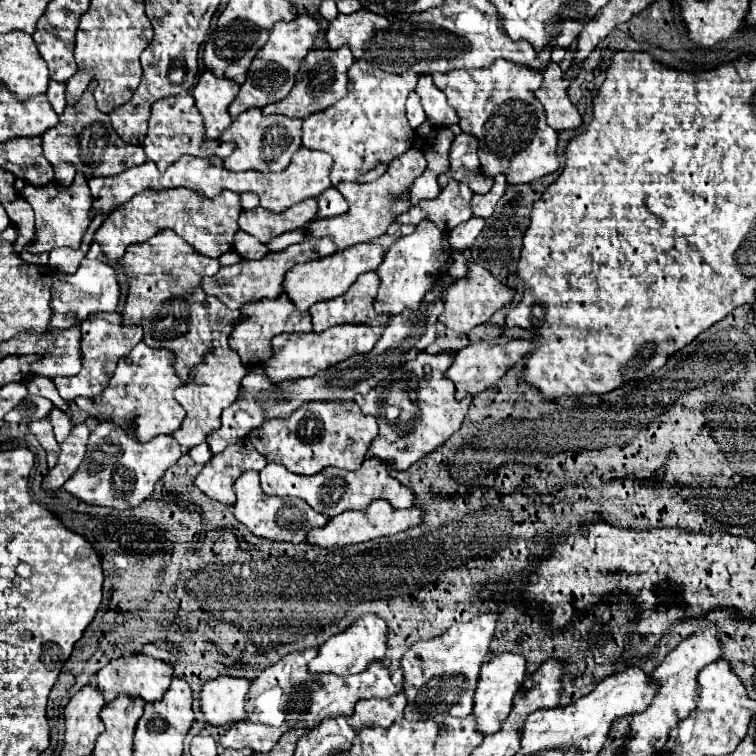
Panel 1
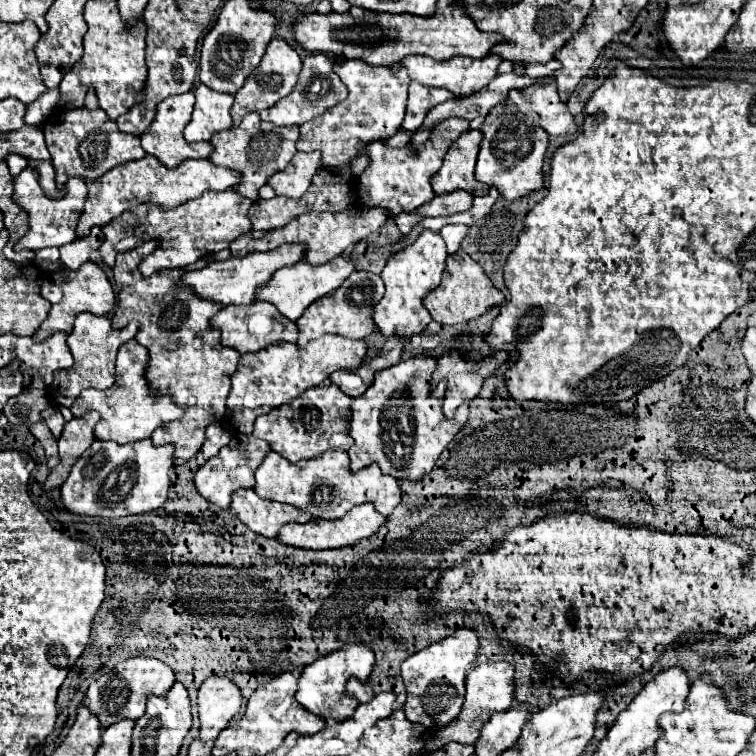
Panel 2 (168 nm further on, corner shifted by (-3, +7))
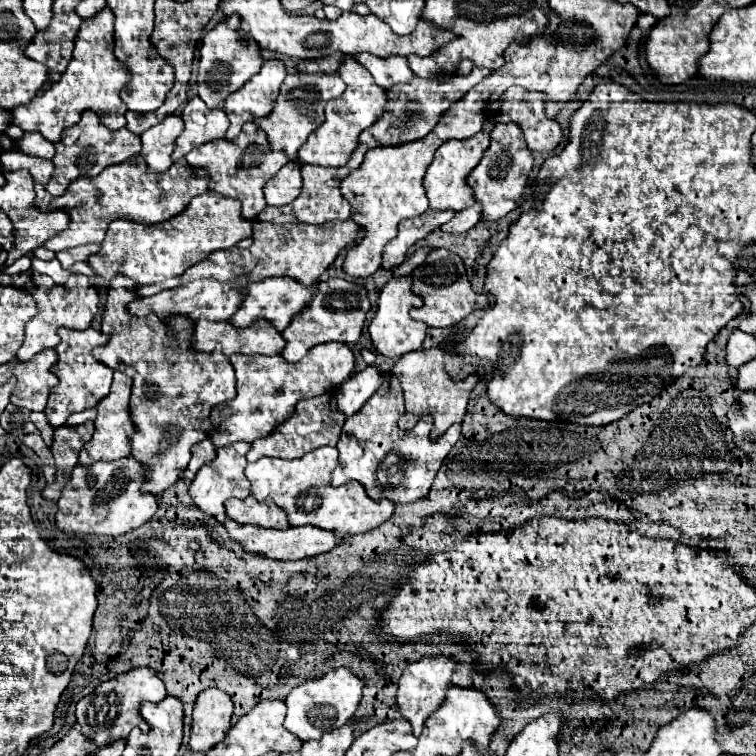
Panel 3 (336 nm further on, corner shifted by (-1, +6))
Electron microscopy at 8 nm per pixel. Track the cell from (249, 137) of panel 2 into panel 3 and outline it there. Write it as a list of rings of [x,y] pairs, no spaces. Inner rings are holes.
[[[244,124],[242,132],[236,140],[214,140],[208,144],[202,144],[194,148],[190,154],[186,154],[188,166],[202,168],[208,172],[210,184],[208,188],[214,192],[220,192],[226,198],[236,198],[242,202],[242,218],[256,220],[260,210],[266,206],[264,200],[264,184],[288,162],[284,152],[274,152],[264,136],[264,132],[256,126]]]

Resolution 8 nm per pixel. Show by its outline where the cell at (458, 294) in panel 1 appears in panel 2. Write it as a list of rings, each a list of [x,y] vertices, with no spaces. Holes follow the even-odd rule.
[[[462,249],[454,255],[448,255],[448,263],[442,273],[442,283],[424,297],[424,307],[430,311],[432,319],[442,325],[456,325],[470,319],[478,319],[500,303],[504,303],[504,293],[492,285],[484,269]]]

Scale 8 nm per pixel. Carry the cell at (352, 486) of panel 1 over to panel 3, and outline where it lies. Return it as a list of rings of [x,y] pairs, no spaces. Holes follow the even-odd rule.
[[[318,448],[298,460],[260,458],[256,462],[250,462],[246,466],[246,478],[250,480],[251,495],[258,500],[272,498],[286,512],[290,526],[310,524],[346,538],[348,534],[368,532],[386,522],[394,512],[394,504],[390,500],[374,502],[366,496],[366,490],[360,486],[360,482],[348,482],[338,488],[330,486],[330,474],[336,464],[336,448]]]

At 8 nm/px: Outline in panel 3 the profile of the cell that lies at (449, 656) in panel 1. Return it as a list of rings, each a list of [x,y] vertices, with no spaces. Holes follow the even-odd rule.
[[[438,656],[438,658],[422,658],[420,662],[408,664],[400,682],[398,682],[398,696],[396,696],[396,706],[402,714],[402,718],[406,718],[412,728],[414,734],[418,736],[422,732],[424,720],[442,704],[448,688],[450,688],[450,676],[456,670],[456,662],[452,658],[446,656]]]

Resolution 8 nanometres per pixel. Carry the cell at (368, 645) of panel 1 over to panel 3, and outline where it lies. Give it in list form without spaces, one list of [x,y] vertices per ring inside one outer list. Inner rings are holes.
[[[336,668],[320,680],[312,680],[312,682],[304,682],[302,686],[296,686],[284,700],[288,708],[286,720],[284,720],[286,730],[292,732],[302,742],[310,738],[318,740],[324,730],[334,730],[352,718],[362,698],[362,688],[364,688],[364,682],[356,678],[348,668]]]

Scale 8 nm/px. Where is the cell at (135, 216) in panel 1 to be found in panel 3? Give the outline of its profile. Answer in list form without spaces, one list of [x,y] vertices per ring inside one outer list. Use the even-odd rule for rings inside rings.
[[[206,190],[204,194],[196,196],[182,214],[162,224],[146,226],[130,220],[110,222],[100,250],[88,258],[88,264],[98,276],[108,280],[124,274],[138,284],[160,284],[166,278],[180,276],[214,250],[232,248],[244,238],[252,238],[252,222],[242,220],[240,202]]]

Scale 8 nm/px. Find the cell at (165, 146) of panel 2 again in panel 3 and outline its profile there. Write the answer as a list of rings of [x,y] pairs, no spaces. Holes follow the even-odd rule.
[[[168,116],[162,124],[152,126],[146,130],[142,138],[142,158],[148,164],[148,170],[154,172],[166,172],[172,166],[172,152],[174,152],[174,142],[180,136],[184,128],[184,122],[180,116]]]

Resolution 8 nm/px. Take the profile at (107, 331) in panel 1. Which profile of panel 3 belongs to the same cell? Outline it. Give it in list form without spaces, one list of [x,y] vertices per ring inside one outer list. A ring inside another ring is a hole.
[[[58,328],[60,344],[56,346],[58,362],[54,366],[54,374],[58,378],[58,386],[52,388],[52,394],[46,404],[46,420],[52,428],[60,428],[66,424],[68,416],[74,412],[82,412],[86,408],[94,408],[96,402],[106,398],[112,386],[112,370],[98,362],[92,356],[92,350],[100,344],[106,344],[106,336],[94,328],[88,330],[68,330],[68,328]]]

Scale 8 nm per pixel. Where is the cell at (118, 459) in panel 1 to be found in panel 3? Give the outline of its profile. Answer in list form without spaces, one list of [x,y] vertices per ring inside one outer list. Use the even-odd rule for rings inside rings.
[[[132,456],[116,462],[94,462],[90,466],[76,466],[72,470],[70,482],[64,486],[58,500],[56,526],[64,534],[92,534],[110,538],[120,538],[134,528],[140,528],[158,510],[156,496],[140,492],[144,474],[144,466],[138,464]]]

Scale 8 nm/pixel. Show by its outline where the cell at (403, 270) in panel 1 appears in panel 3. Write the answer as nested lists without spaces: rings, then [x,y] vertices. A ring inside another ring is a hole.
[[[404,276],[404,278],[392,278],[384,290],[380,292],[380,298],[378,298],[378,310],[376,310],[376,316],[368,328],[370,332],[370,338],[372,338],[372,344],[376,348],[378,354],[382,356],[388,356],[388,358],[400,358],[402,354],[406,352],[412,352],[412,350],[418,350],[426,338],[426,324],[422,322],[416,322],[410,318],[410,308],[418,308],[422,306],[422,298],[416,296],[412,290],[410,290],[410,282],[412,278],[410,276]]]

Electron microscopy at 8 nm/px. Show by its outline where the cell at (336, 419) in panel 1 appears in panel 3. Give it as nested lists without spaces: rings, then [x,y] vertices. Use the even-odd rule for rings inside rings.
[[[322,394],[322,398],[308,398],[306,402],[298,402],[296,412],[290,420],[282,422],[278,430],[274,430],[266,438],[258,438],[252,448],[248,450],[248,462],[254,462],[258,458],[270,456],[270,458],[282,458],[282,460],[294,460],[302,458],[302,454],[312,452],[320,446],[336,446],[340,440],[340,430],[344,424],[342,412],[336,408],[334,394]]]

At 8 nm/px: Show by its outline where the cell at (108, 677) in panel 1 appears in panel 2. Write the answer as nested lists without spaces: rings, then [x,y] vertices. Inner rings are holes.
[[[130,657],[118,663],[114,669],[98,677],[86,693],[86,707],[100,719],[102,727],[108,727],[124,717],[140,719],[146,711],[148,695],[164,695],[174,685],[174,671],[162,661],[148,661],[148,657]]]

